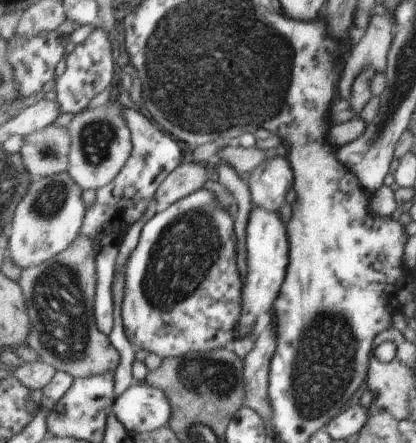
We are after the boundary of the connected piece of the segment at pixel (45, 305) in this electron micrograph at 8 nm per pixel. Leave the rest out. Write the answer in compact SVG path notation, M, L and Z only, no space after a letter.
M81 234L72 243L72 246L63 253L40 266L23 269L19 280L27 295L29 312L33 322L29 346L38 353L42 360L54 365L58 370L64 371L74 379L115 373L120 360L120 354L110 343L108 336L98 330L94 320L93 308L95 290L97 289L95 256L97 249L89 236Z

